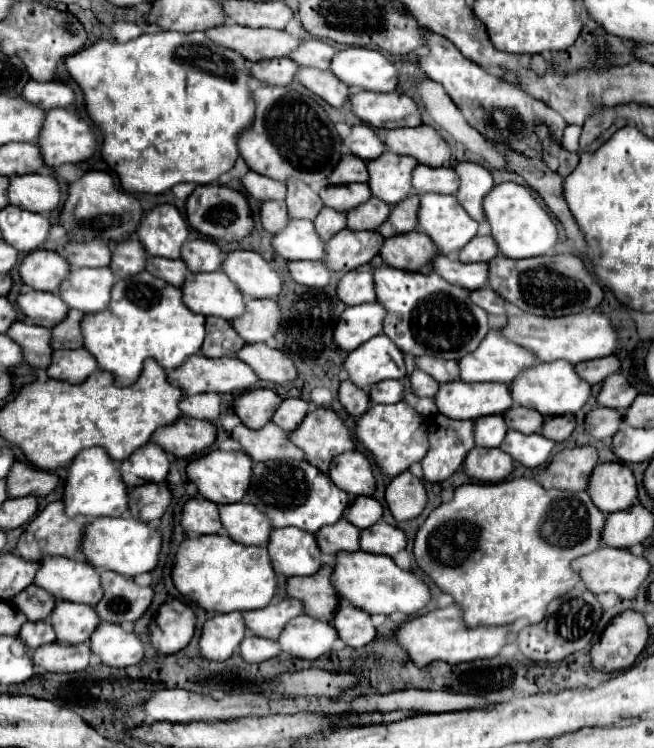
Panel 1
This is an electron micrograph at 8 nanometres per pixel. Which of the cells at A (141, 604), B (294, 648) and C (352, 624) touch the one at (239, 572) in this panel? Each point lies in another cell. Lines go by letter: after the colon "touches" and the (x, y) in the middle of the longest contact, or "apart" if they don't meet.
A: apart
B: apart
C: apart

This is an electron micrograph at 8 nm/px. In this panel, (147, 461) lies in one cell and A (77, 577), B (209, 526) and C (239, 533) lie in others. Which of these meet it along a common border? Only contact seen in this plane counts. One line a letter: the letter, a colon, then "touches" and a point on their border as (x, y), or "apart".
A: apart
B: apart
C: apart

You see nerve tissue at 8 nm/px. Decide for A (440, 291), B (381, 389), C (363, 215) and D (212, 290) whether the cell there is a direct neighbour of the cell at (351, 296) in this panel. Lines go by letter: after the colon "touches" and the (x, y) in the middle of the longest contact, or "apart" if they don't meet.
A: touches (374, 282)
B: apart
C: apart
D: apart

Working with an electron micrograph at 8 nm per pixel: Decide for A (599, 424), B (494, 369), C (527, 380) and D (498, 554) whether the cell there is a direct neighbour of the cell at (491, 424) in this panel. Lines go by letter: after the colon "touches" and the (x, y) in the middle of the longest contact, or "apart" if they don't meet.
A: apart
B: apart
C: apart
D: apart

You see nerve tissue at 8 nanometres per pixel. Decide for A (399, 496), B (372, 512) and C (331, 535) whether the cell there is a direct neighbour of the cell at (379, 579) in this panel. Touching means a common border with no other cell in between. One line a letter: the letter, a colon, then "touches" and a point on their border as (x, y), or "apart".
A: apart
B: apart
C: touches (347, 552)

